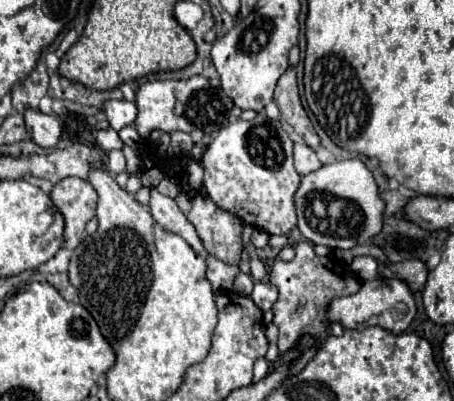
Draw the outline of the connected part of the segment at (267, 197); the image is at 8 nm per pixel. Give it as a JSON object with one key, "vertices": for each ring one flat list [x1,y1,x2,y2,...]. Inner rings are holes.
{"vertices":[[258,114,248,122,230,122,206,148,200,166,204,168,204,190,208,198,226,212,268,234,288,234,296,226,296,208,292,208,292,196,300,186,300,174,296,172,292,160,292,140,280,122,268,120,264,114]]}

